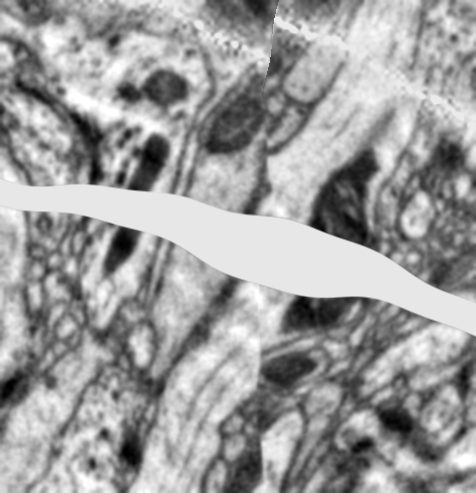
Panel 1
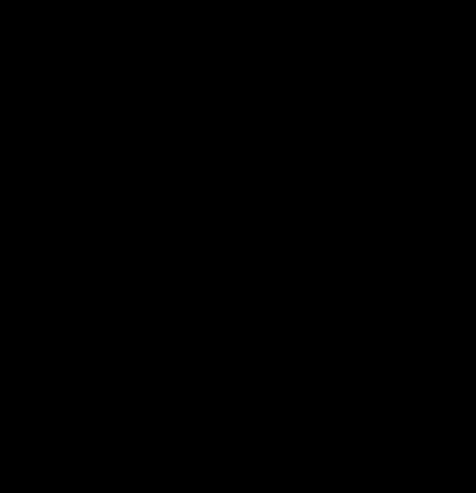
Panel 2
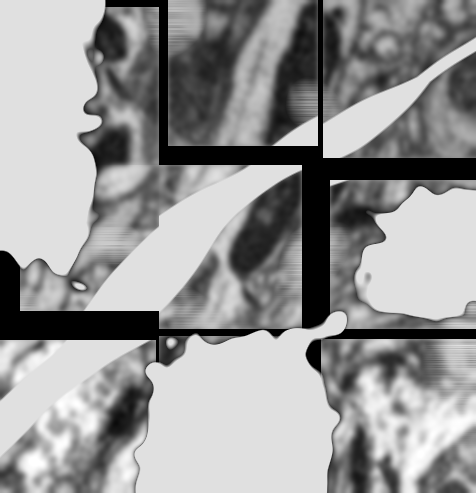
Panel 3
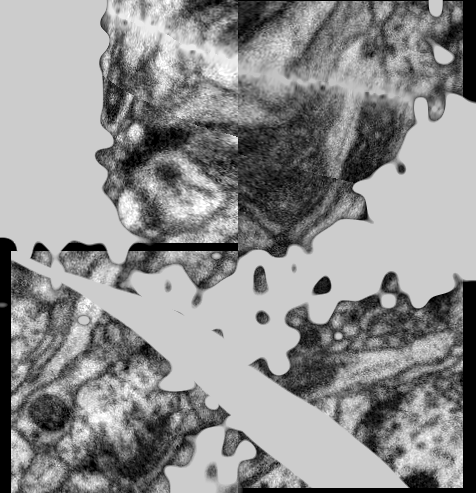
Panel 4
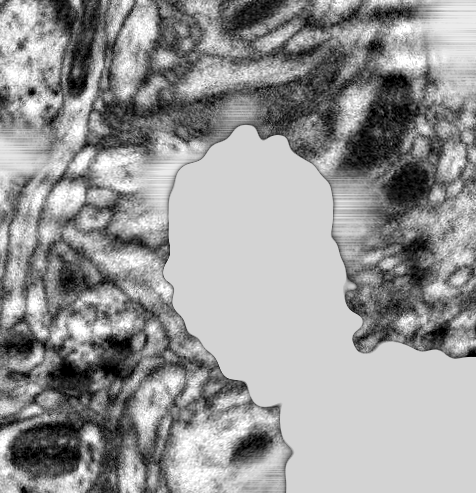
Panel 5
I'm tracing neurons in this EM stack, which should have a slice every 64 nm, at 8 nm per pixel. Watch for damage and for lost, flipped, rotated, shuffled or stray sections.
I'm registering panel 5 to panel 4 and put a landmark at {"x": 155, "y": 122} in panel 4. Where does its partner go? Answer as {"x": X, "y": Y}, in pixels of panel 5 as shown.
{"x": 131, "y": 88}

